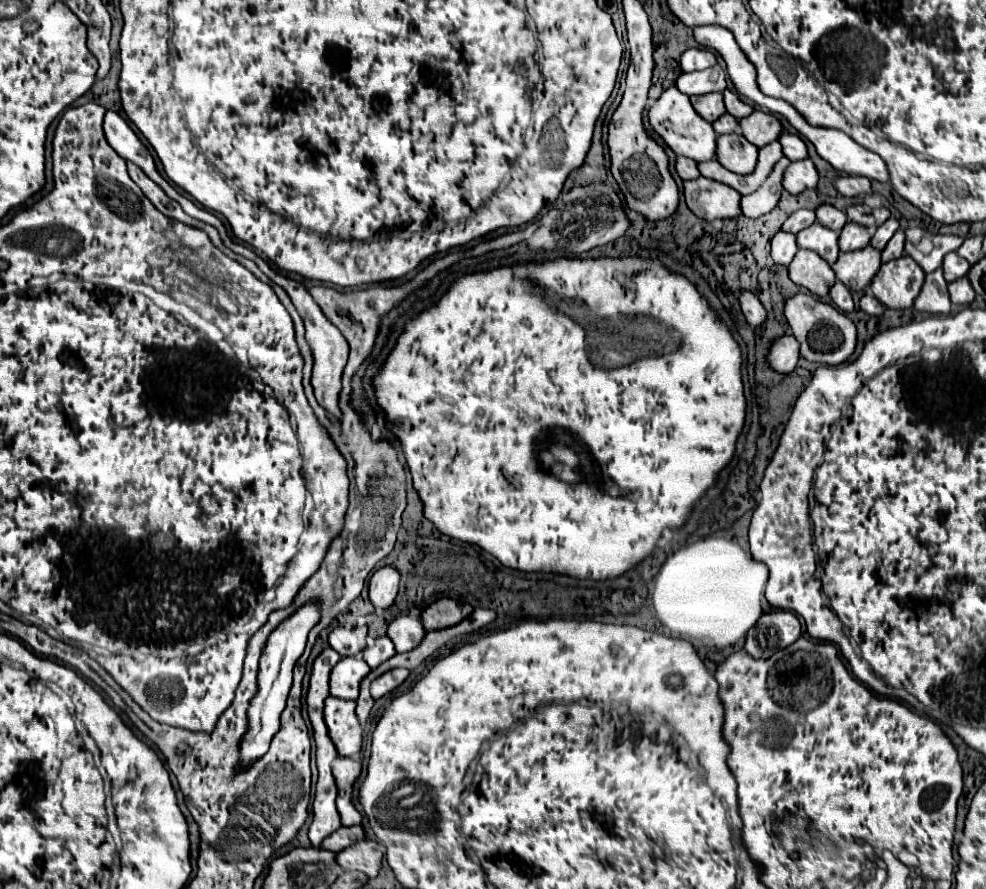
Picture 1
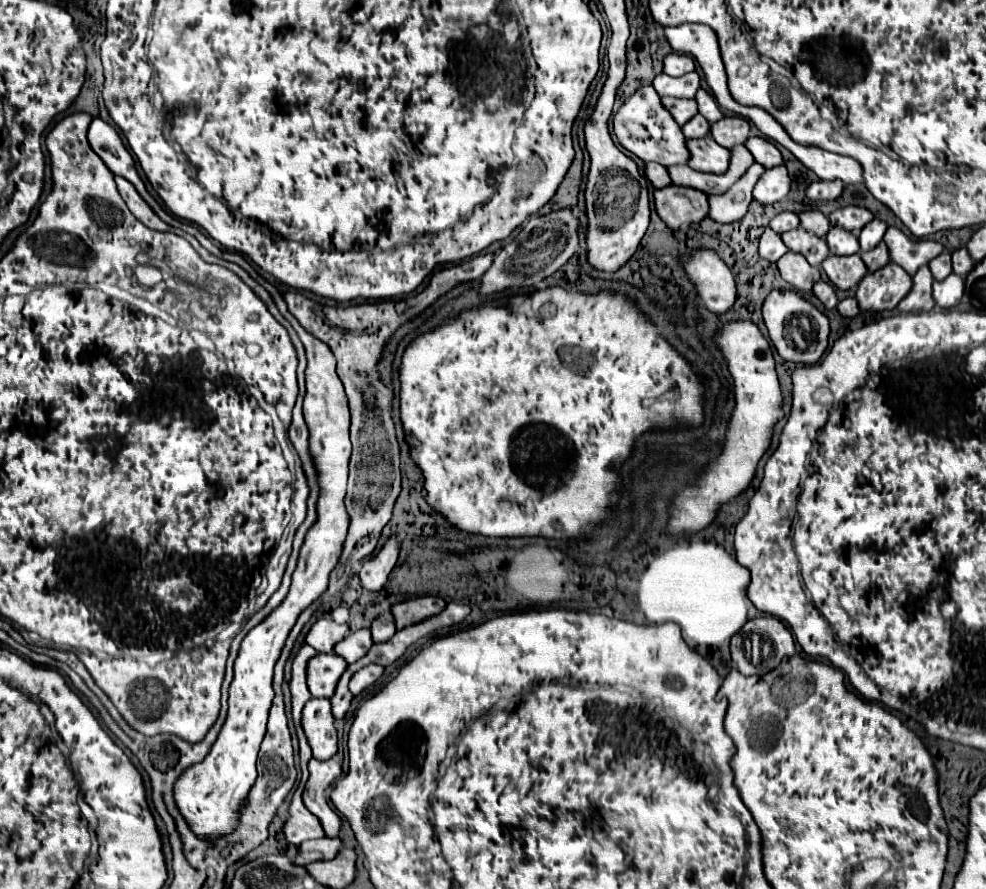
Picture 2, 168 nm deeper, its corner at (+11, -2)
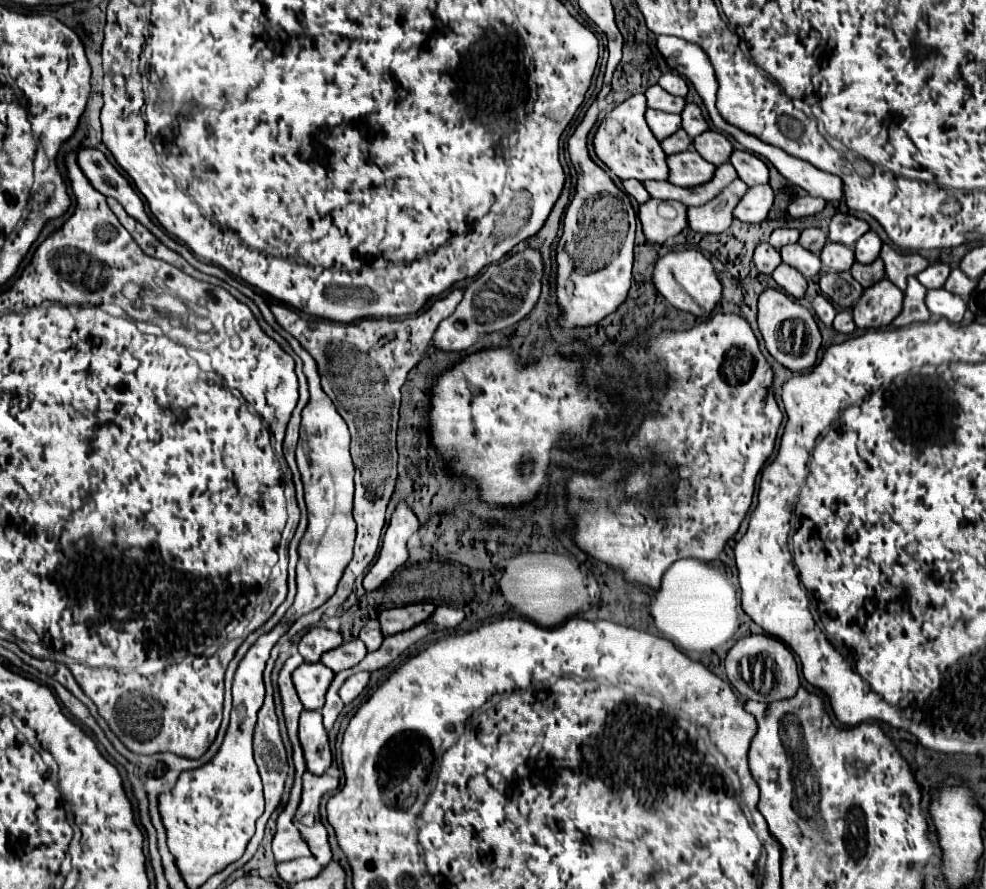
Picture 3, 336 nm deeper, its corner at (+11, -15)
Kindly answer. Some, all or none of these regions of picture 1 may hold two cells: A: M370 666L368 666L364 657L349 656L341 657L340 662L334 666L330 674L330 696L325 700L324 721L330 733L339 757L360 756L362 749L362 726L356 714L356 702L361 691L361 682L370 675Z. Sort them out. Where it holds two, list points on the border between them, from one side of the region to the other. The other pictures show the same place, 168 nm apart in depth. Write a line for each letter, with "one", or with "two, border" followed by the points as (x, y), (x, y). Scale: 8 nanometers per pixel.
A: two, border (330, 696), (333, 695), (354, 701)

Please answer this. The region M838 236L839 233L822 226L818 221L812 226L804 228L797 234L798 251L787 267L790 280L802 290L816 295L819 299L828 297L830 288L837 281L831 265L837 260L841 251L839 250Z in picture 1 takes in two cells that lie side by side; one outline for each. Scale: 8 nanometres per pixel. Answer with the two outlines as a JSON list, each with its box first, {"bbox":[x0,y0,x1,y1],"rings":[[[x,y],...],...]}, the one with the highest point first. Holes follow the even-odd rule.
[{"bbox":[797,221,839,264],"rings":[[[818,221],[808,228],[804,228],[797,234],[797,248],[812,250],[824,258],[828,264],[834,264],[839,253],[839,233],[822,226]]]},{"bbox":[787,249,837,299],"rings":[[[798,249],[787,268],[794,284],[819,299],[828,297],[837,281],[831,265],[812,250]]]}]

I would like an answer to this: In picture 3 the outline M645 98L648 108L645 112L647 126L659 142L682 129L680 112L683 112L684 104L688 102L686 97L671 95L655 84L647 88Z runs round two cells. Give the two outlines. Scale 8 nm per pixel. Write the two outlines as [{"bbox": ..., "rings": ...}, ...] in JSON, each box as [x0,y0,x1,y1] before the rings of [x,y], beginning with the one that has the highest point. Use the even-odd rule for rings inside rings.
[{"bbox":[645,84,688,114],"rings":[[[658,84],[647,88],[645,98],[647,98],[647,108],[673,114],[683,112],[684,104],[688,102],[686,97],[671,95]]]},{"bbox":[645,108,682,142],"rings":[[[648,108],[645,112],[645,119],[647,126],[651,128],[652,135],[655,135],[659,142],[682,129],[680,114],[665,113]]]}]

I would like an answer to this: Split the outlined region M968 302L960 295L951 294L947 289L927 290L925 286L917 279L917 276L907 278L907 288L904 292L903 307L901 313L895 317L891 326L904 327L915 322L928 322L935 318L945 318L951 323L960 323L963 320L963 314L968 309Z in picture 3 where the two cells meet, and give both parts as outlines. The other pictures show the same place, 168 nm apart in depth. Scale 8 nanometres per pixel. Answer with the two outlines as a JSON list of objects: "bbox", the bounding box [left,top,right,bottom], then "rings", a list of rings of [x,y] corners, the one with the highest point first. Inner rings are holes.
[{"bbox":[891,276,933,328],"rings":[[[917,276],[907,278],[903,307],[891,326],[898,328],[914,324],[915,322],[931,321],[933,316],[925,303],[927,293],[927,288],[917,279]]]},{"bbox":[925,289,968,323],"rings":[[[947,289],[928,290],[925,303],[933,318],[945,318],[951,323],[960,323],[968,309],[968,302],[960,295],[951,294]]]}]

